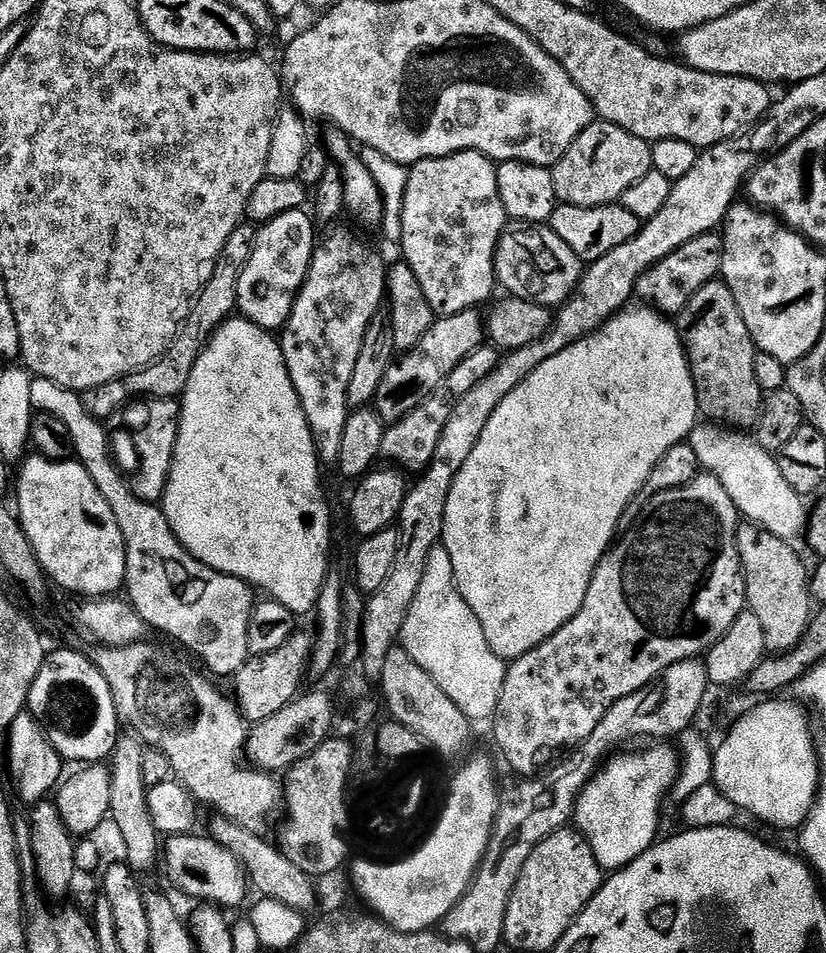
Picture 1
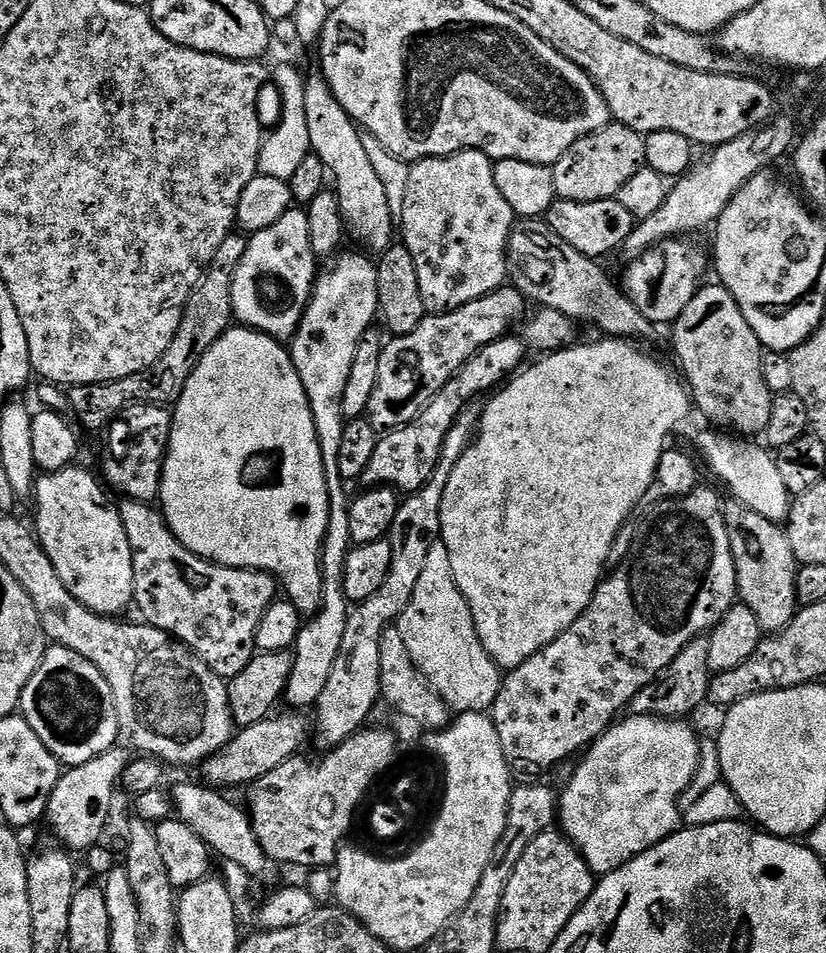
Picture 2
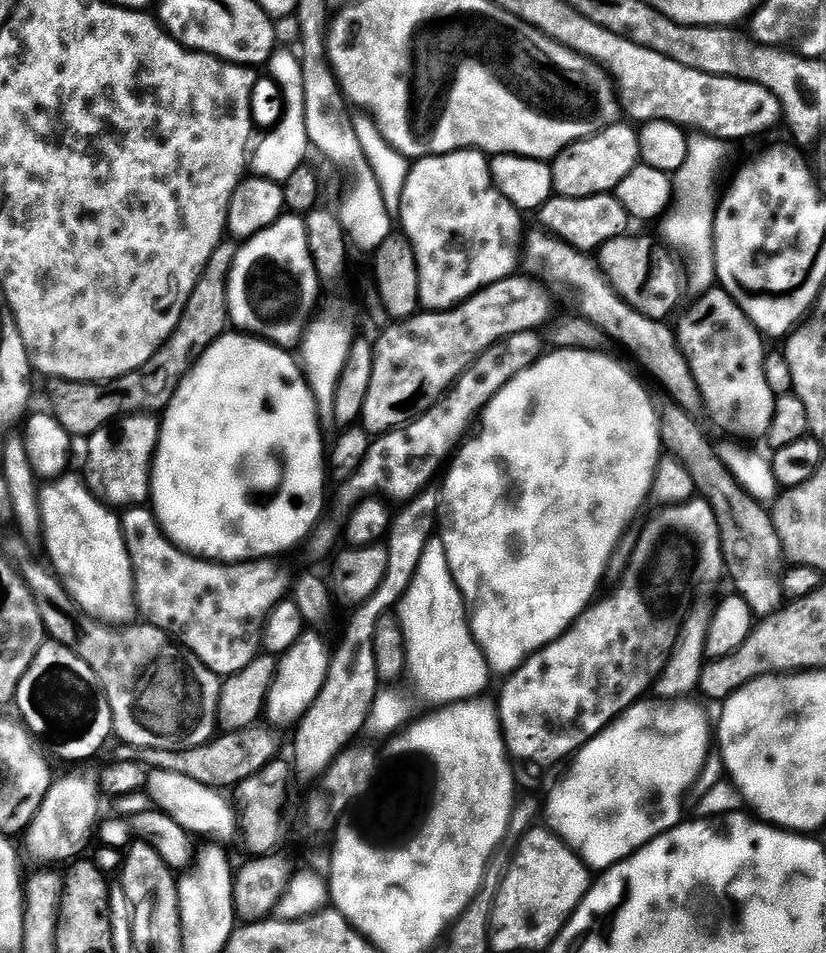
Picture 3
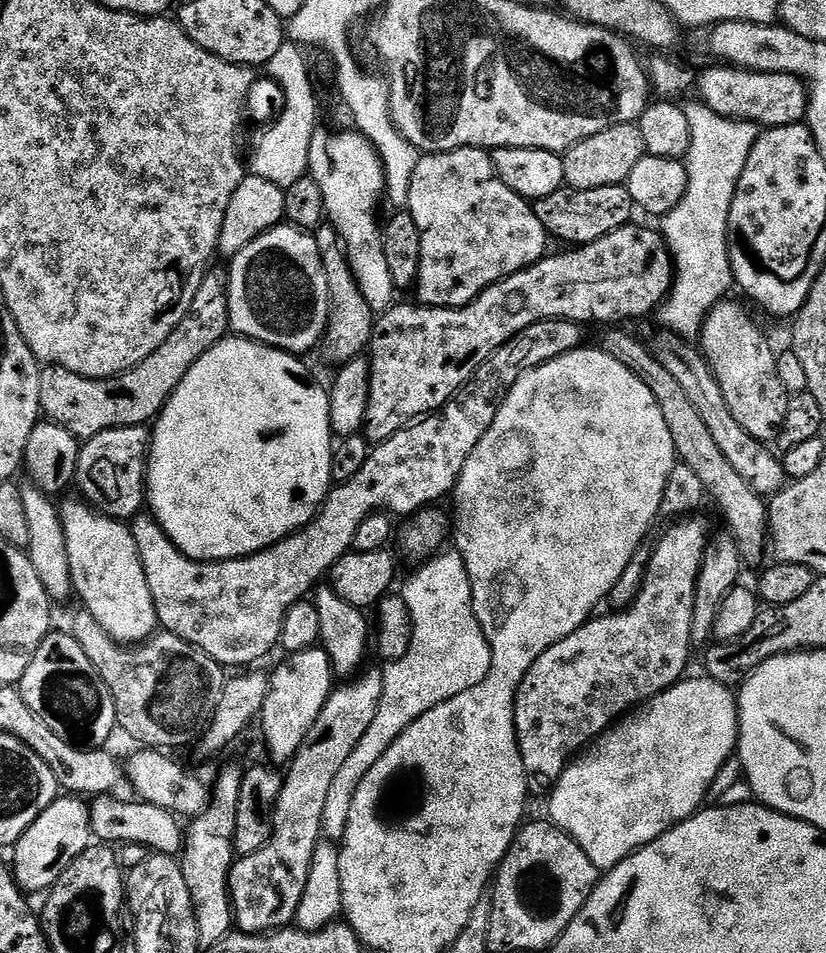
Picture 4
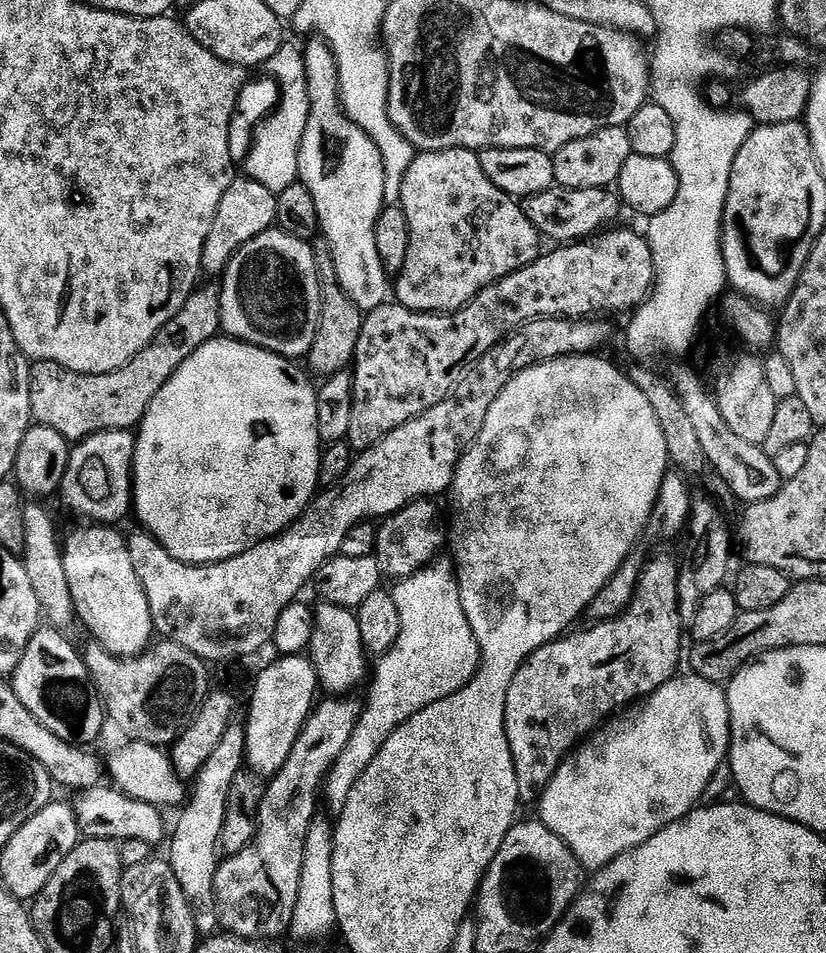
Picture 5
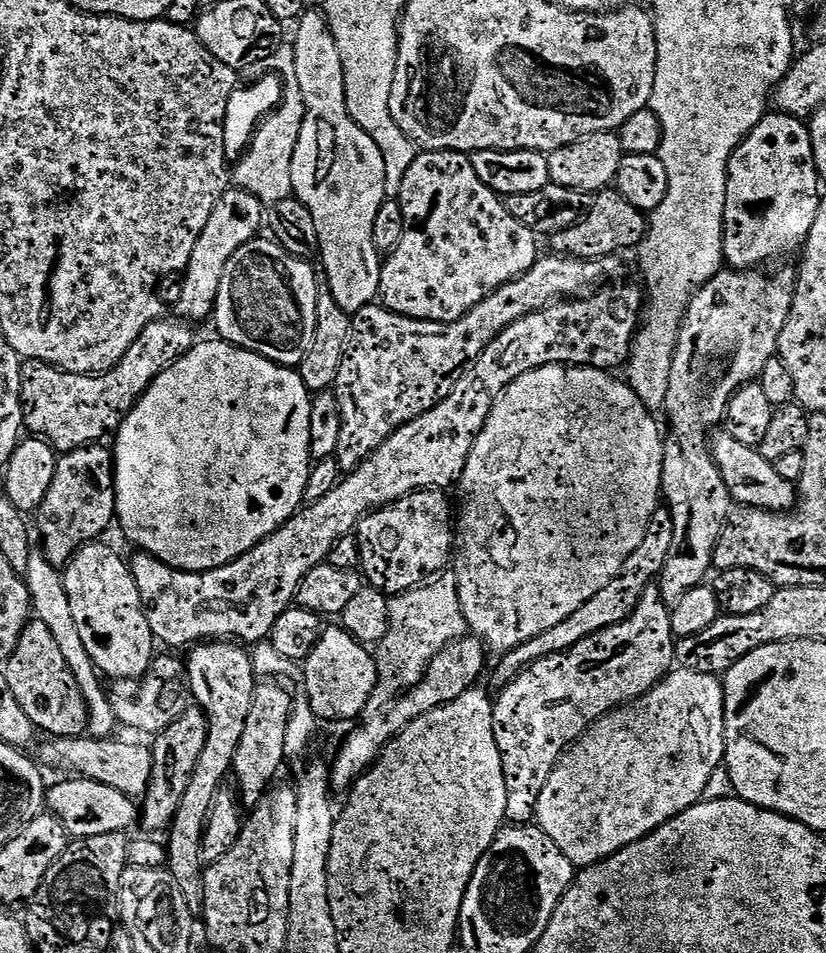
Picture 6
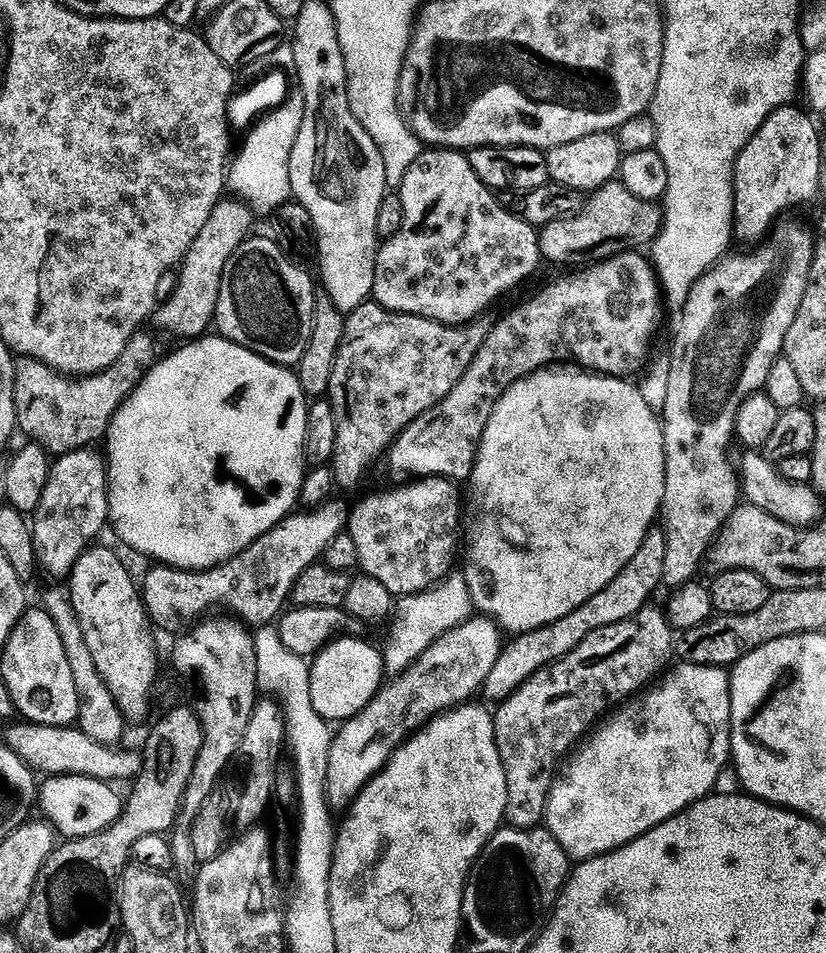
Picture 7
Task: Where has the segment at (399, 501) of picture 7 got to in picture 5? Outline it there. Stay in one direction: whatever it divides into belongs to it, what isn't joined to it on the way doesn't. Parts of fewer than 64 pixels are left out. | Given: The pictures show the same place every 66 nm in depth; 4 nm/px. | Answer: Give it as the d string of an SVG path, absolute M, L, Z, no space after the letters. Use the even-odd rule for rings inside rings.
M431 499L415 500L390 516L383 517L384 524L376 528L374 555L385 577L407 578L428 567L437 559L440 547L446 544L446 528L440 525L440 512Z

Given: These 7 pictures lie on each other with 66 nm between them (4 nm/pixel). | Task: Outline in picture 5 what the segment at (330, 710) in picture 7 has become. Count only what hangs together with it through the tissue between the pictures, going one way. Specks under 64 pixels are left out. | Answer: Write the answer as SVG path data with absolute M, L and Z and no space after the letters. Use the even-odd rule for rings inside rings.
M323 602L318 606L314 610L313 631L309 644L310 659L317 672L319 687L324 692L326 690L328 693L336 695L333 697L340 698L343 697L340 695L346 694L360 685L364 678L367 679L366 659L368 659L368 653L364 649L357 618L351 609Z

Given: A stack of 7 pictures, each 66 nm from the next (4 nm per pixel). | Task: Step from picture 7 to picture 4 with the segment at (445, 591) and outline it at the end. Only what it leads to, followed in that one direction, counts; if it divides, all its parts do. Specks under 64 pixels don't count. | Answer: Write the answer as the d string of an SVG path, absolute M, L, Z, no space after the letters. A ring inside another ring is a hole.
M441 550L417 568L420 569L402 589L404 605L412 623L412 637L406 654L383 669L384 689L374 722L370 722L358 746L354 746L354 754L342 762L342 770L334 774L334 782L330 782L330 790L326 794L322 832L332 842L343 841L350 818L350 802L354 802L354 794L370 766L374 766L374 762L386 754L388 747L415 720L422 718L422 714L478 686L490 670L490 646L484 641L482 630L476 625L476 616L472 613L472 591L460 555L455 550Z

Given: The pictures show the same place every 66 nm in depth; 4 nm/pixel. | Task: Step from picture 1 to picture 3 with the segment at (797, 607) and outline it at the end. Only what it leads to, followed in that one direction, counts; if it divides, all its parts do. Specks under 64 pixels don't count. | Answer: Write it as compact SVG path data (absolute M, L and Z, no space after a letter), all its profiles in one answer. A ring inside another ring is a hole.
M668 402L660 410L660 438L665 451L682 462L694 479L696 491L701 499L707 501L714 510L720 527L721 550L724 555L724 565L726 576L732 579L732 584L738 595L750 606L753 617L763 618L773 616L782 606L782 567L780 560L785 559L784 548L778 538L778 530L774 526L771 513L757 500L753 499L749 493L742 489L735 477L731 475L729 469L718 458L715 447L708 443L703 430L698 426L699 421L689 416L679 405Z

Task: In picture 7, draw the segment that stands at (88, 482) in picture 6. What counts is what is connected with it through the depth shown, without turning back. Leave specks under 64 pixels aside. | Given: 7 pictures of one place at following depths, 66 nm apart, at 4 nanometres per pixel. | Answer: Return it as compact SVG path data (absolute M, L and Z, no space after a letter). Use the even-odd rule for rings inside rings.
M81 450L59 457L51 465L42 502L31 517L33 550L36 563L48 576L60 580L71 577L74 566L92 540L109 523L108 466L96 450Z

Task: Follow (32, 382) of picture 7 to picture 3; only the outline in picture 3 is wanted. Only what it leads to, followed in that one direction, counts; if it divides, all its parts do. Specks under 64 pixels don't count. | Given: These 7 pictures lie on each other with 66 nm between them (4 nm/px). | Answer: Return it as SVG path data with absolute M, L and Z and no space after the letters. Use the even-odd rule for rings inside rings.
M225 242L216 247L214 254L210 254L210 262L198 278L198 286L194 294L190 294L190 302L186 302L172 337L160 347L154 358L150 358L147 368L103 384L59 378L51 381L52 389L48 392L48 400L52 403L50 411L72 437L93 436L98 429L109 427L126 416L163 413L188 371L202 358L202 354L206 354L206 350L210 350L210 346L214 346L218 337L229 331L228 279L236 249L235 243Z

